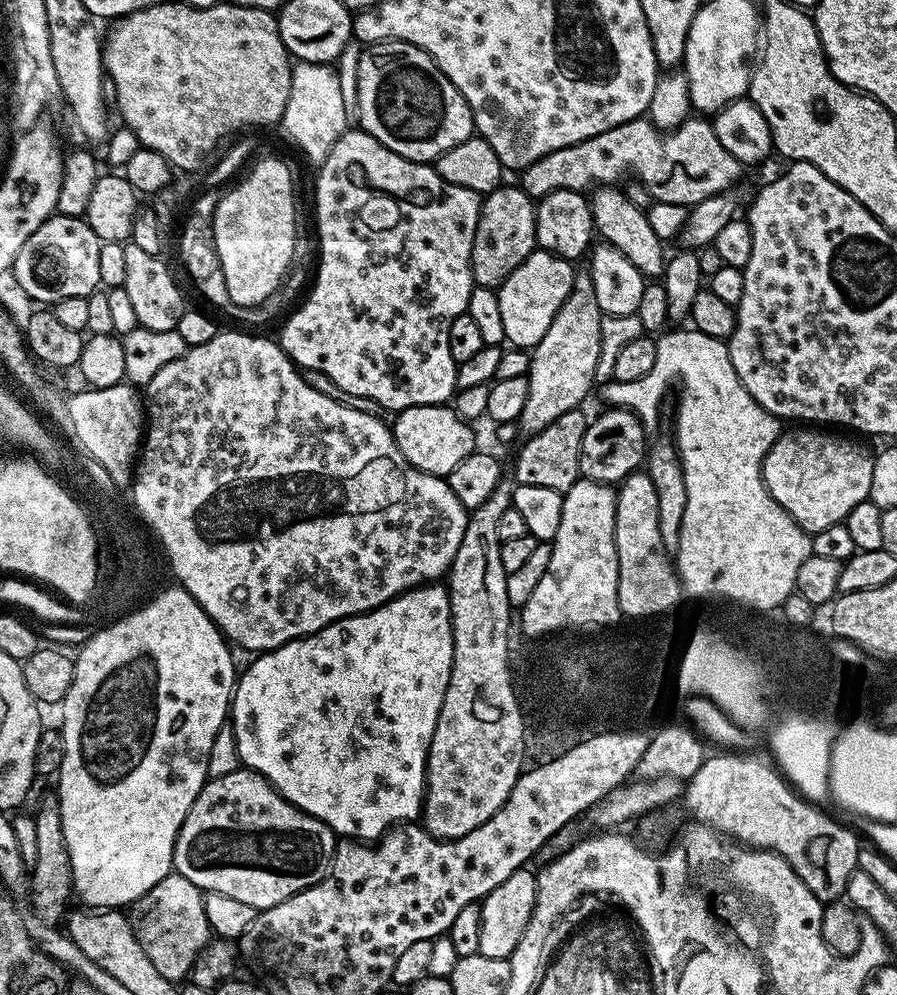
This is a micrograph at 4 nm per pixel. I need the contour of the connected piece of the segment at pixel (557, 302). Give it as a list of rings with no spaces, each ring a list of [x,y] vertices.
[[[537,250],[531,252],[504,279],[504,283],[498,289],[498,307],[502,310],[502,330],[504,331],[504,338],[511,347],[531,350],[536,347],[538,342],[542,342],[542,334],[546,334],[550,322],[554,322],[554,314],[558,314],[562,302],[566,302],[566,298],[570,294],[573,275],[574,268],[569,261],[549,252]]]

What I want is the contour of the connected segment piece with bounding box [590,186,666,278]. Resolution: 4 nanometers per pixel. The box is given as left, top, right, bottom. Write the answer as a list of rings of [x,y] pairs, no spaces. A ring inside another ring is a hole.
[[[600,186],[591,193],[590,203],[592,206],[592,226],[595,235],[601,241],[610,246],[614,246],[646,278],[660,278],[664,274],[664,265],[666,263],[665,241],[654,234],[653,228],[648,221],[647,211],[640,210],[637,206],[626,198],[626,194],[616,186]]]

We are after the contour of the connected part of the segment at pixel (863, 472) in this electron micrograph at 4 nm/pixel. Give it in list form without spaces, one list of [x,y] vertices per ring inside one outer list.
[[[792,426],[781,431],[779,438],[772,443],[764,459],[764,484],[770,490],[774,502],[794,518],[794,522],[803,532],[814,534],[818,530],[826,530],[826,526],[843,524],[844,520],[858,506],[858,502],[869,499],[870,482],[874,478],[874,462],[876,457],[873,449],[863,448],[851,440],[848,434],[835,436],[835,431],[821,430],[816,426]]]

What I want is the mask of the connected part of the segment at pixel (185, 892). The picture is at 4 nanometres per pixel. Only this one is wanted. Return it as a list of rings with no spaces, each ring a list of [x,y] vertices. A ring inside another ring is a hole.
[[[176,871],[168,873],[158,886],[154,886],[148,891],[146,905],[148,909],[144,912],[144,928],[142,924],[142,936],[148,946],[148,951],[156,957],[156,965],[162,970],[162,974],[173,978],[188,976],[192,972],[192,967],[200,960],[200,955],[208,948],[208,943],[214,940],[214,933],[210,922],[206,916],[206,906],[204,905],[204,892],[190,878],[182,878]]]

